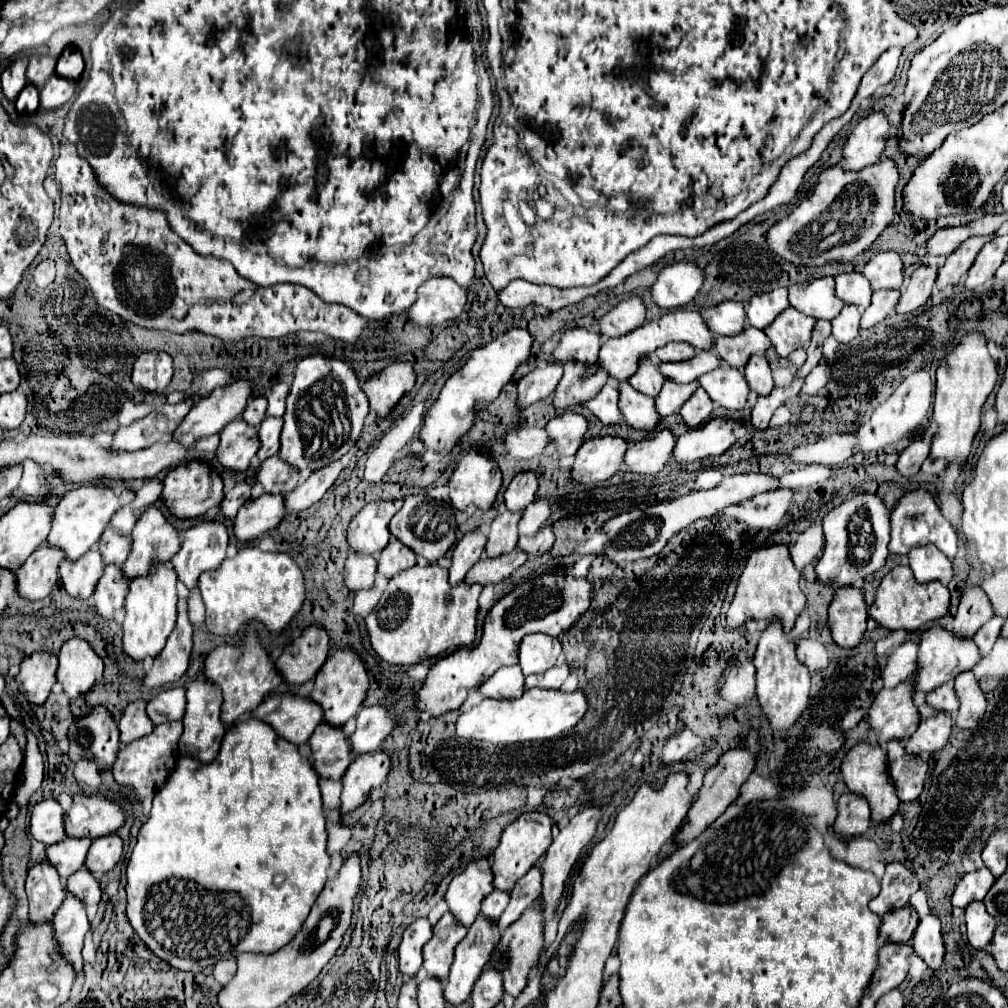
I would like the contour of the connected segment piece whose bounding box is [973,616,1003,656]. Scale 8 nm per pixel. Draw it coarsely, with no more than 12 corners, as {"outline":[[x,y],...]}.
{"outline":[[995,616],[973,636],[983,656],[995,644],[1003,620]]}

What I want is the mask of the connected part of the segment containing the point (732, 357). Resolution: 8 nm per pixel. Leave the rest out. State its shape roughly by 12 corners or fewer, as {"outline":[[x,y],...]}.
{"outline":[[747,326],[735,336],[717,336],[711,352],[729,366],[745,366],[763,354],[771,340]]}

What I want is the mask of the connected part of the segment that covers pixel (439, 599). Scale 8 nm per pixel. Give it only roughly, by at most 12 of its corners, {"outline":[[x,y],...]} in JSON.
{"outline":[[447,568],[389,580],[365,618],[373,650],[409,666],[471,646],[483,586]]}

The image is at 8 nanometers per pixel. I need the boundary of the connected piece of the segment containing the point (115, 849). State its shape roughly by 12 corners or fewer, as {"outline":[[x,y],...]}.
{"outline":[[117,834],[93,840],[87,870],[109,872],[121,858]]}

